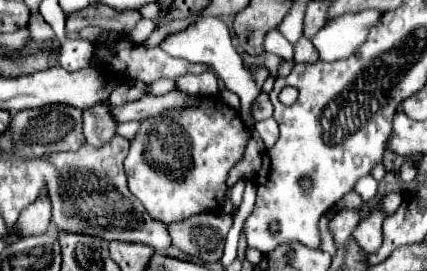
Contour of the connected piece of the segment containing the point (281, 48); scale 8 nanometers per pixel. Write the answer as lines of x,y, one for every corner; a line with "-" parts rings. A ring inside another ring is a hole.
278,30
268,32
268,36
264,40
264,46
266,46
266,52
274,52
274,54
282,56
284,60
292,60
294,48
292,48
292,44

